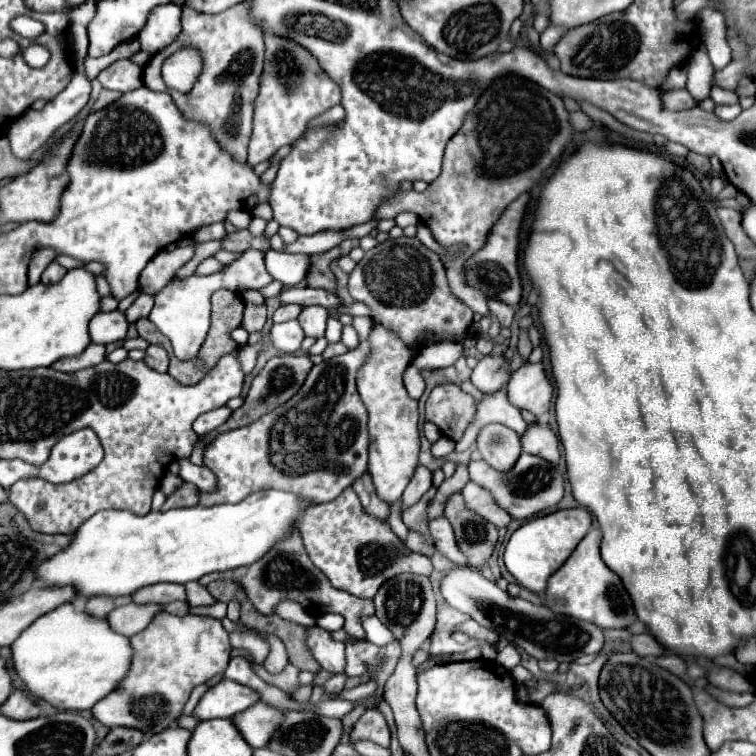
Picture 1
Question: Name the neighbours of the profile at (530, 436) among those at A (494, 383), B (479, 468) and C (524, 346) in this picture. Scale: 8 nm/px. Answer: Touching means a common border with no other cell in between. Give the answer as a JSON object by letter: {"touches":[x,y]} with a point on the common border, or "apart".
{"A":"apart","B":{"touches":[539,457]},"C":"apart"}

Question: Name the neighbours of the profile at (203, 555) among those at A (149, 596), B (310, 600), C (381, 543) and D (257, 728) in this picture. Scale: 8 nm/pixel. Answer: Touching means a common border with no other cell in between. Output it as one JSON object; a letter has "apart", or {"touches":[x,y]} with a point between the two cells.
{"A":{"touches":[157,583]},"B":{"touches":[253,561]},"C":{"touches":[299,517]},"D":"apart"}

